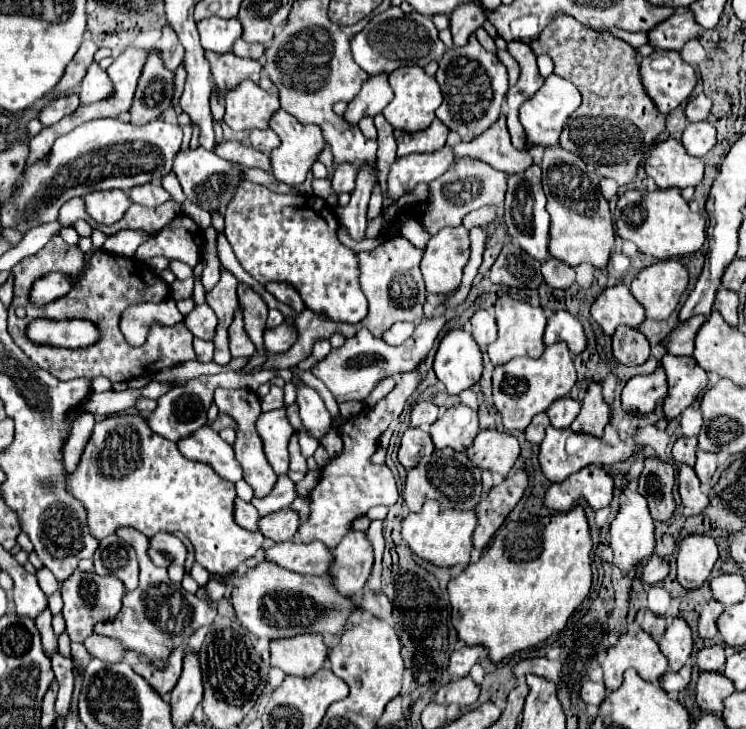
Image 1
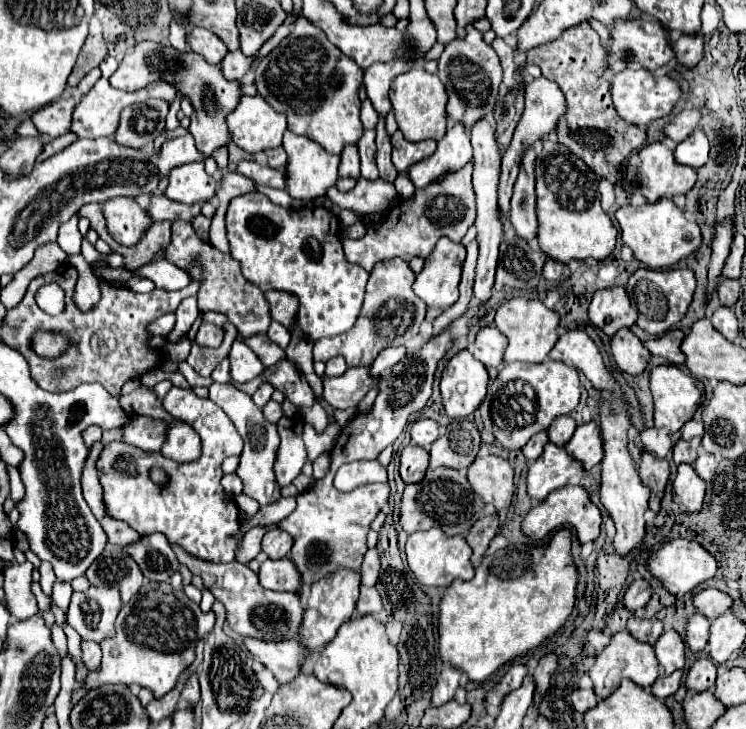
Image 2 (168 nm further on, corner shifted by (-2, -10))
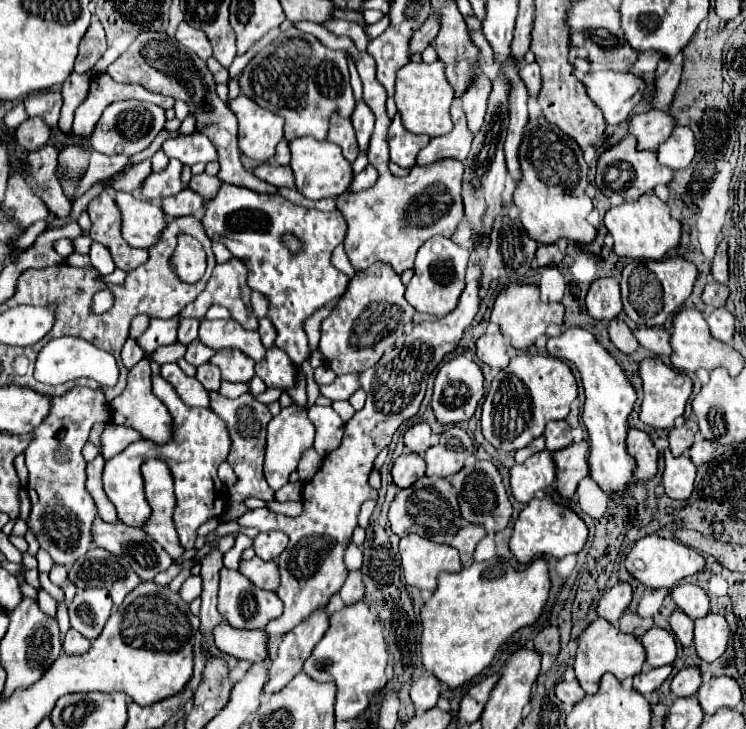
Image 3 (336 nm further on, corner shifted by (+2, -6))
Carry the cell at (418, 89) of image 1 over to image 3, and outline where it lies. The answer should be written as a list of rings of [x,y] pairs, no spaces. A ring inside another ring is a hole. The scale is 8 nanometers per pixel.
[[[409,62],[403,68],[397,70],[395,80],[395,102],[397,110],[401,114],[403,126],[413,134],[427,134],[427,136],[443,136],[451,130],[451,118],[449,118],[449,106],[453,102],[453,88],[449,86],[441,62],[433,64],[415,64]]]

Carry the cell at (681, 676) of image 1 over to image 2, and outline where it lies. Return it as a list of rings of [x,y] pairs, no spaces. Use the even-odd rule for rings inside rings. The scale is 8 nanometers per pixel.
[[[677,670],[677,672],[669,674],[669,676],[659,676],[659,678],[653,682],[653,686],[651,686],[653,696],[657,696],[659,700],[665,700],[667,696],[675,694],[677,688],[679,688],[679,684],[681,684],[681,674],[683,674],[683,672]]]

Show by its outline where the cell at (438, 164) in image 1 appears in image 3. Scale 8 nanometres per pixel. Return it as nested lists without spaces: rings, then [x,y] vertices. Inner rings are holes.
[[[453,102],[451,120],[453,120],[453,130],[445,136],[431,138],[431,142],[417,154],[417,166],[429,166],[437,160],[445,160],[445,158],[455,158],[455,160],[467,158],[467,154],[471,150],[473,134],[469,134],[469,130],[467,130],[465,114],[463,114],[459,102]]]

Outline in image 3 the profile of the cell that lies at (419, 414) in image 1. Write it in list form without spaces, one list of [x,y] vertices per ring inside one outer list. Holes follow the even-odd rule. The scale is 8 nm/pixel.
[[[415,424],[403,436],[405,448],[409,452],[419,452],[419,454],[425,454],[425,450],[431,446],[431,440],[429,438],[431,438],[429,424]]]

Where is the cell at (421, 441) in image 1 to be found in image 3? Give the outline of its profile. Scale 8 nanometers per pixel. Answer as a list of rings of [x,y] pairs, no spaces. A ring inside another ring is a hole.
[[[405,452],[395,460],[395,466],[391,470],[393,474],[393,482],[399,488],[409,488],[417,478],[421,478],[425,474],[425,460],[421,454],[415,452]]]

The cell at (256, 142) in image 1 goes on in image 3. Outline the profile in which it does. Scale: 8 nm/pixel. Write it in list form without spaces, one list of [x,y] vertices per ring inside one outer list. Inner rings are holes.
[[[283,138],[279,144],[277,144],[277,152],[275,152],[275,156],[273,156],[273,162],[277,162],[277,164],[289,164],[289,146],[287,146],[287,140]]]

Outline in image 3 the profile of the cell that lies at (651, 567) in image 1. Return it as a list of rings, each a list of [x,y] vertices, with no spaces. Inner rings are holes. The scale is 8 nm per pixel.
[[[619,582],[613,588],[609,588],[597,606],[597,612],[601,618],[609,620],[609,622],[617,622],[621,618],[621,614],[629,608],[633,598],[633,588],[629,582]]]

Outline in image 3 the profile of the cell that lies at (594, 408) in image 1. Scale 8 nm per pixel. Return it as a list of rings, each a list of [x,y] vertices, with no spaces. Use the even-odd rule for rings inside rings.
[[[573,442],[571,446],[553,452],[557,464],[557,490],[563,498],[575,494],[577,484],[589,474],[589,442]]]

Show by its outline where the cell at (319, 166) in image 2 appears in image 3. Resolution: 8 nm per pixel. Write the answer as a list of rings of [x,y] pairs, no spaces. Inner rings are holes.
[[[295,138],[289,142],[291,148],[291,170],[295,176],[295,188],[311,200],[321,200],[327,196],[337,196],[343,194],[351,180],[353,180],[353,170],[351,164],[345,162],[341,148],[331,142],[317,142],[315,138]]]

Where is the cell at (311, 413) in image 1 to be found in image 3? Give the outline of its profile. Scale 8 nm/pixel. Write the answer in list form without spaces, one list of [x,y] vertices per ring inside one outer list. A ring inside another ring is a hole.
[[[269,348],[265,360],[255,364],[255,374],[271,388],[289,390],[297,380],[297,366],[279,348]]]

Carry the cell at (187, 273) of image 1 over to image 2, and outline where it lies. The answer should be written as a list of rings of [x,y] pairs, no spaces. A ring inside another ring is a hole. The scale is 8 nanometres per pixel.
[[[169,260],[151,262],[145,268],[137,270],[135,274],[141,274],[141,276],[153,280],[155,288],[161,288],[161,290],[179,290],[189,284],[189,274]]]

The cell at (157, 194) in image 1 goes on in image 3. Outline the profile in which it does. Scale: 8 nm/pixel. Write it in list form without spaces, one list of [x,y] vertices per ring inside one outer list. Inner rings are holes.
[[[185,188],[185,190],[181,190],[181,194],[161,200],[161,208],[169,218],[177,218],[177,216],[199,214],[201,208],[203,208],[203,202],[201,202],[199,194]]]

